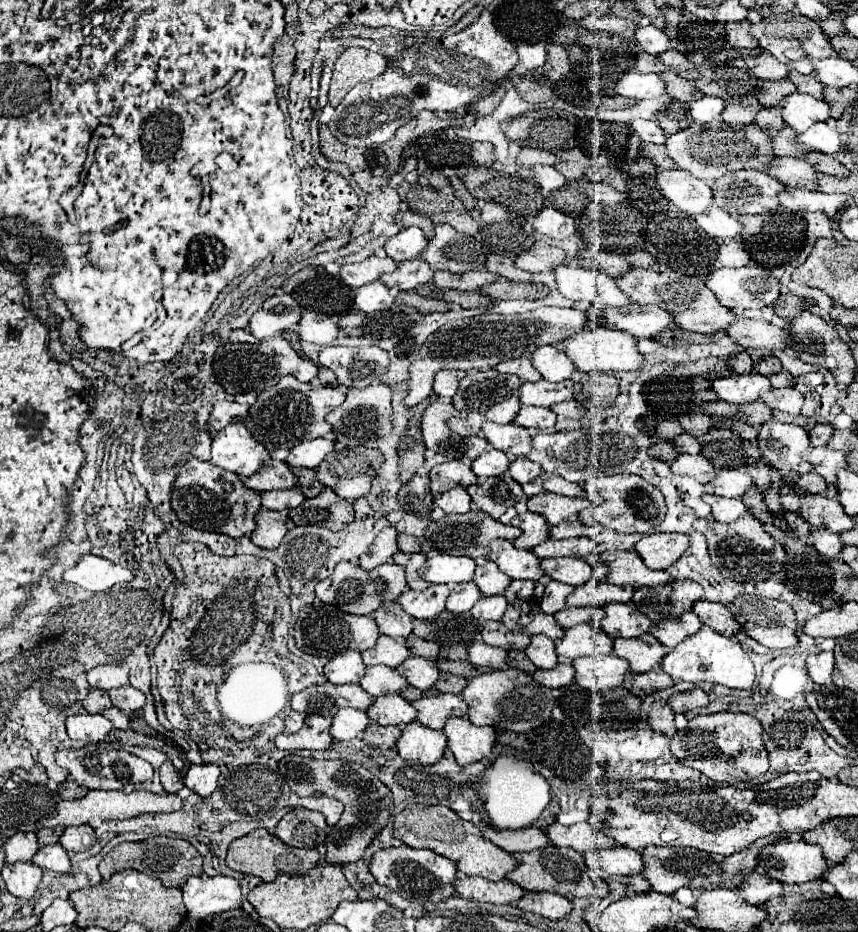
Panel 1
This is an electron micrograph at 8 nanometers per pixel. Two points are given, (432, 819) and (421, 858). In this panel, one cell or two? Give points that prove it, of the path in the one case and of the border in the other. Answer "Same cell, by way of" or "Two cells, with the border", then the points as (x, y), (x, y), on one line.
Two cells, with the border (403, 844), (416, 849), (429, 849), (434, 853), (438, 853), (438, 855), (443, 855), (448, 857), (448, 859), (457, 861), (460, 875)

